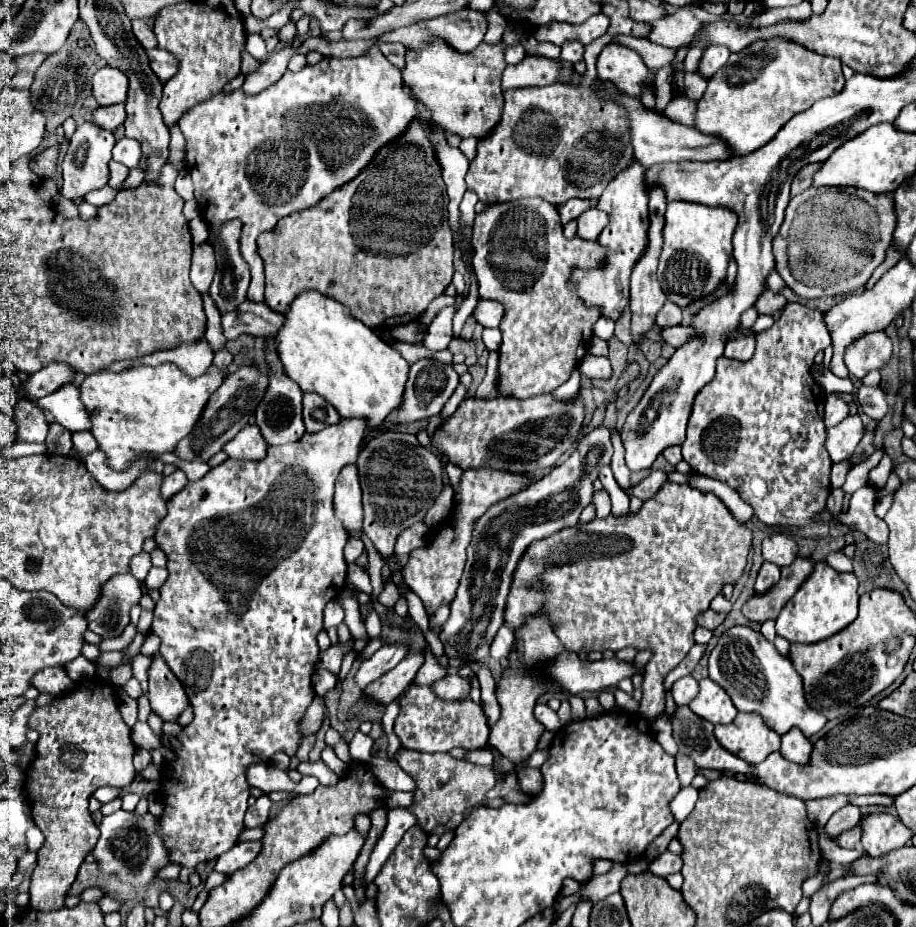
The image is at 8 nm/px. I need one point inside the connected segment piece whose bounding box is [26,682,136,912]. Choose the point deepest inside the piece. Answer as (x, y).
(84, 743)

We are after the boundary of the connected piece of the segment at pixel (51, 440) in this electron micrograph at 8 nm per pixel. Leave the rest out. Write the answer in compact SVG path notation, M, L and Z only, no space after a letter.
M52 422L48 438L46 438L46 448L48 448L48 454L70 454L72 432L68 432L60 424Z

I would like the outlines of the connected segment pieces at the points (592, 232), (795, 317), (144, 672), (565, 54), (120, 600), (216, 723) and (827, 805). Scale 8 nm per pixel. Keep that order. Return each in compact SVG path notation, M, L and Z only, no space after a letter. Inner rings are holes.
M592 206L578 218L578 236L584 240L598 240L604 226L608 226L608 214Z
M788 302L774 326L756 336L754 356L746 362L722 356L716 364L716 376L712 382L708 382L696 394L682 448L684 460L694 472L712 476L738 490L742 500L754 508L758 520L768 526L822 524L820 518L832 490L832 460L828 458L828 450L824 446L824 394L810 368L814 364L814 356L828 348L830 340L832 336L828 336L820 310L810 310L798 302Z
M136 654L130 658L130 666L132 666L132 676L142 684L142 688L148 688L148 666L152 664L152 658Z
M564 42L560 58L570 64L576 64L582 58L582 54L584 54L584 46L580 46L580 42Z
M130 574L112 576L100 590L98 602L88 610L88 628L102 638L120 636L130 624L130 610L142 598L140 582Z
M342 418L338 424L332 424L316 434L304 434L300 442L292 444L282 444L282 446L270 446L266 458L260 462L244 462L244 460L232 460L228 458L220 466L212 468L204 478L196 482L188 482L180 494L174 494L168 500L168 516L160 520L154 540L158 548L166 554L168 564L168 580L160 588L160 600L156 602L154 608L154 622L152 622L152 632L160 638L160 656L164 662L170 666L170 670L176 674L176 678L184 684L184 690L190 698L190 704L194 708L194 720L190 726L184 728L184 734L180 734L182 748L176 750L176 762L170 762L164 766L164 780L160 794L164 796L166 810L160 818L160 834L168 840L170 846L170 860L178 862L180 866L192 868L200 862L216 860L220 854L230 850L238 840L240 832L244 830L244 814L246 814L246 800L250 796L248 792L248 782L246 782L246 768L254 762L268 762L272 754L278 750L284 750L288 756L294 756L300 744L302 734L298 732L296 724L304 716L306 708L314 700L314 688L312 688L312 670L314 664L318 662L318 642L316 636L322 630L322 610L324 606L336 598L344 584L346 584L346 560L344 560L344 546L348 542L348 530L342 526L342 522L334 516L334 506L332 506L332 496L334 496L334 484L340 474L340 470L346 464L354 464L360 452L360 444L364 438L364 432L368 430L366 422L360 422L360 418ZM284 474L288 474L288 484L290 488L300 488L298 500L296 502L284 502ZM218 614L226 614L226 622L220 624L216 620Z
M836 796L836 798L820 798L820 800L806 802L808 818L810 818L816 826L824 826L836 810L840 810L840 808L846 806L846 804L850 804L850 798L852 798L852 796Z

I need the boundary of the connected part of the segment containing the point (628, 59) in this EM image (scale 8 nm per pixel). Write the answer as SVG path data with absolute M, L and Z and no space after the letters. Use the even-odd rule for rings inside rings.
M616 42L602 48L596 68L602 80L614 82L630 96L640 96L640 82L648 80L648 68L640 54Z

